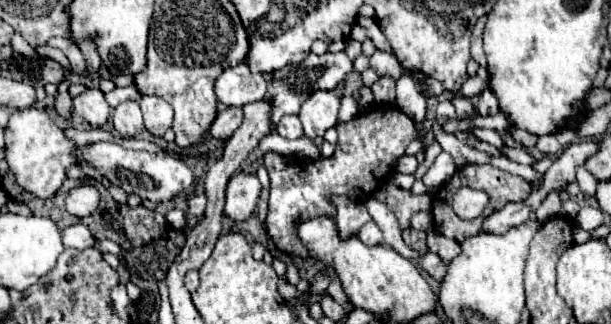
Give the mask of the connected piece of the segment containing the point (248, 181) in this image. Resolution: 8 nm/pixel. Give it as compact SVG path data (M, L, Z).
M250 172L236 174L230 178L226 188L224 214L238 222L248 220L256 212L260 204L260 196L262 196L262 184L256 178L256 174Z

